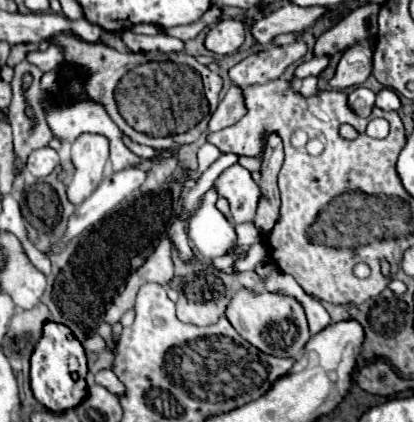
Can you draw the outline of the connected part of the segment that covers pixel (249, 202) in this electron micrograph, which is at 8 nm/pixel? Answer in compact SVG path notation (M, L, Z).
M232 165L220 173L214 183L220 197L228 199L230 215L234 223L248 223L254 221L256 205L260 197L258 183L252 179L250 171L242 165Z

